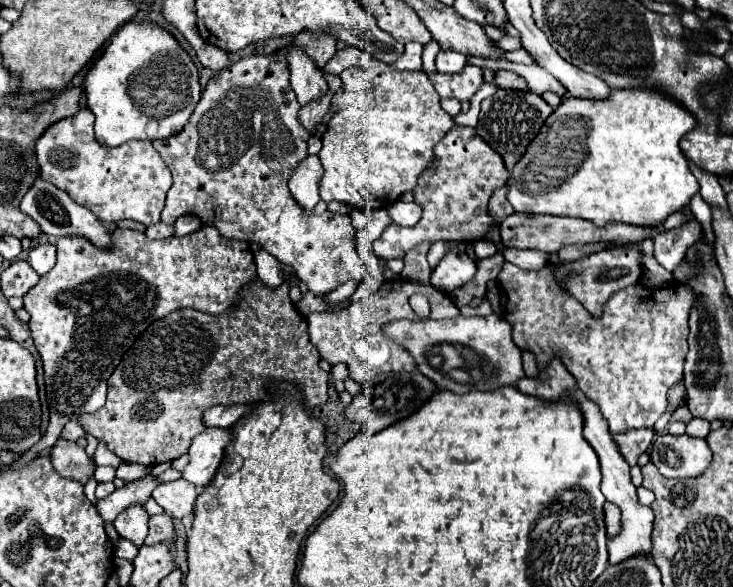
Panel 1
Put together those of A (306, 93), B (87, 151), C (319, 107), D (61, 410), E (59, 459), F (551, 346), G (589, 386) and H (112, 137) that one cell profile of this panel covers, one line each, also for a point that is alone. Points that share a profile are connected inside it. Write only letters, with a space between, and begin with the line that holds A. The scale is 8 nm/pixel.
A
B
C
D
E
F G
H

